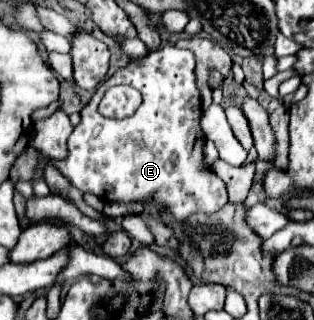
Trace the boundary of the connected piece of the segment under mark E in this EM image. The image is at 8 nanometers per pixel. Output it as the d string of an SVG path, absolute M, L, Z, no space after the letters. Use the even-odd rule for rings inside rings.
M162 46L154 52L148 52L146 58L134 60L128 66L120 68L114 76L110 76L104 84L98 86L92 100L82 110L82 122L74 128L74 132L68 138L68 156L64 160L52 160L52 158L40 158L36 166L36 176L44 178L46 164L52 164L72 186L76 186L80 192L92 192L102 200L148 200L150 214L156 216L160 206L166 206L176 220L186 220L194 212L218 212L226 202L226 184L210 172L202 164L204 154L204 134L200 128L200 116L202 116L202 100L200 92L196 88L196 74L194 74L194 54L190 50L180 50L176 46ZM116 84L126 84L136 88L142 94L142 104L134 112L134 116L124 120L112 120L98 114L98 104L106 90Z

